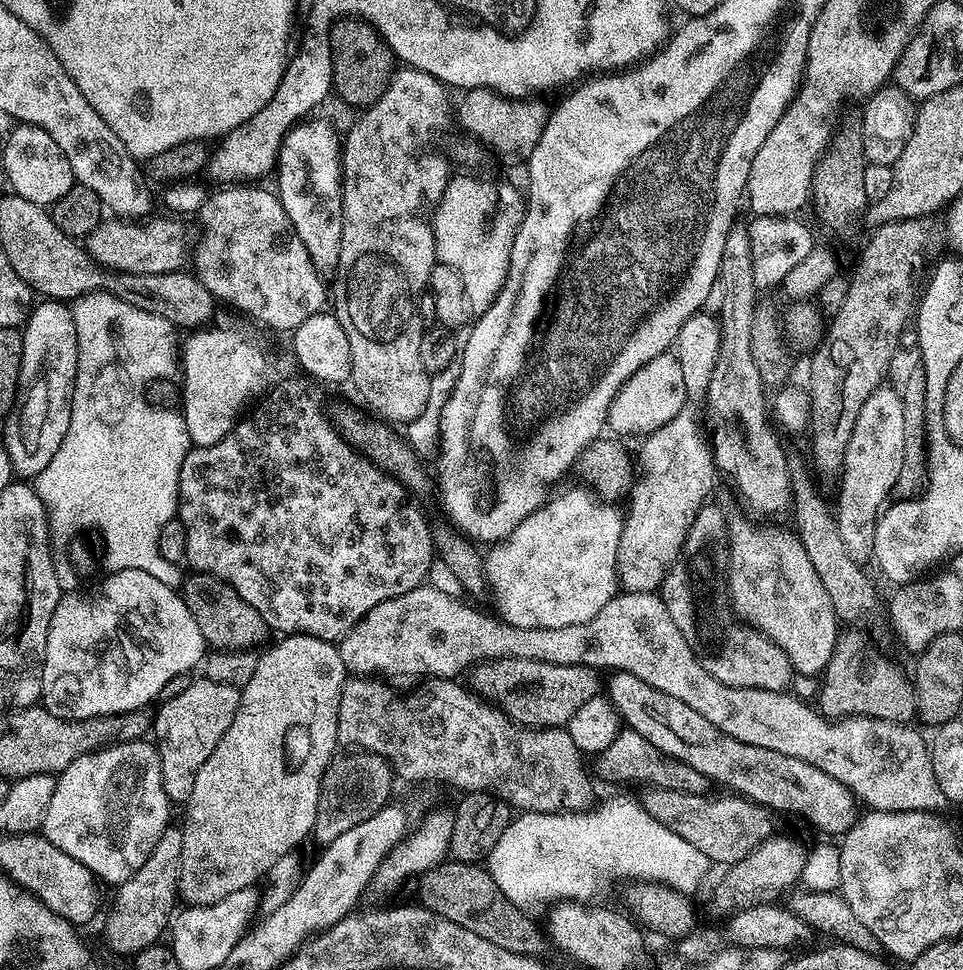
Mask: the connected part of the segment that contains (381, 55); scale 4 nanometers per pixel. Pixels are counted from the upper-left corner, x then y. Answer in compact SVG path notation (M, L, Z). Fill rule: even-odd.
M340 18L326 33L328 52L332 55L332 88L355 110L363 110L386 90L394 71L394 57L372 25L355 18Z

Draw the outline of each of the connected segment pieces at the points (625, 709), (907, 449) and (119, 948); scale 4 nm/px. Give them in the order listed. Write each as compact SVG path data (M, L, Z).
M613 672L607 678L606 695L621 721L642 734L650 746L658 746L662 754L678 758L678 762L686 762L686 766L694 766L694 770L713 785L721 784L724 787L721 789L745 796L773 813L793 812L809 820L828 838L843 837L856 823L858 804L852 791L842 786L838 778L830 778L830 774L818 770L818 766L810 766L810 762L802 758L778 754L778 750L765 750L763 746L750 746L738 742L738 738L730 738L730 734L722 734L714 722L706 722L702 714L690 710L686 702L678 702L678 698L654 690L654 686L642 682L642 678L634 678L634 674Z
M915 346L897 348L894 357L891 358L886 378L902 398L902 419L905 420L905 445L903 446L901 471L892 487L891 495L897 501L912 499L921 491L927 475L927 445L924 426L926 374L920 349Z
M169 826L162 830L162 838L158 838L154 850L150 850L150 858L146 858L140 869L115 889L116 910L109 914L104 924L104 936L114 951L134 954L157 943L163 937L160 936L163 932L165 935L178 904L183 833L183 827L180 826Z

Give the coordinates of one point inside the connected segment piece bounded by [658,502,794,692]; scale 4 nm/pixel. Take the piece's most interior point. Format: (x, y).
(695, 592)

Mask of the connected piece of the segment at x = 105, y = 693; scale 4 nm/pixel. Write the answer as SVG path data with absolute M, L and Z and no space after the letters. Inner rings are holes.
M118 570L117 572L108 572L105 577L105 580L98 581L93 588L86 589L87 587L85 587L83 590L63 593L58 606L54 610L54 618L50 618L40 695L42 706L47 712L54 714L60 720L89 720L92 716L120 716L124 712L133 712L139 708L147 709L148 703L171 680L178 679L183 672L188 672L191 668L193 671L204 658L206 645L202 638L202 630L198 630L198 622L194 622L194 614L190 614L183 595L177 589L158 582L158 578L146 574L146 570Z

